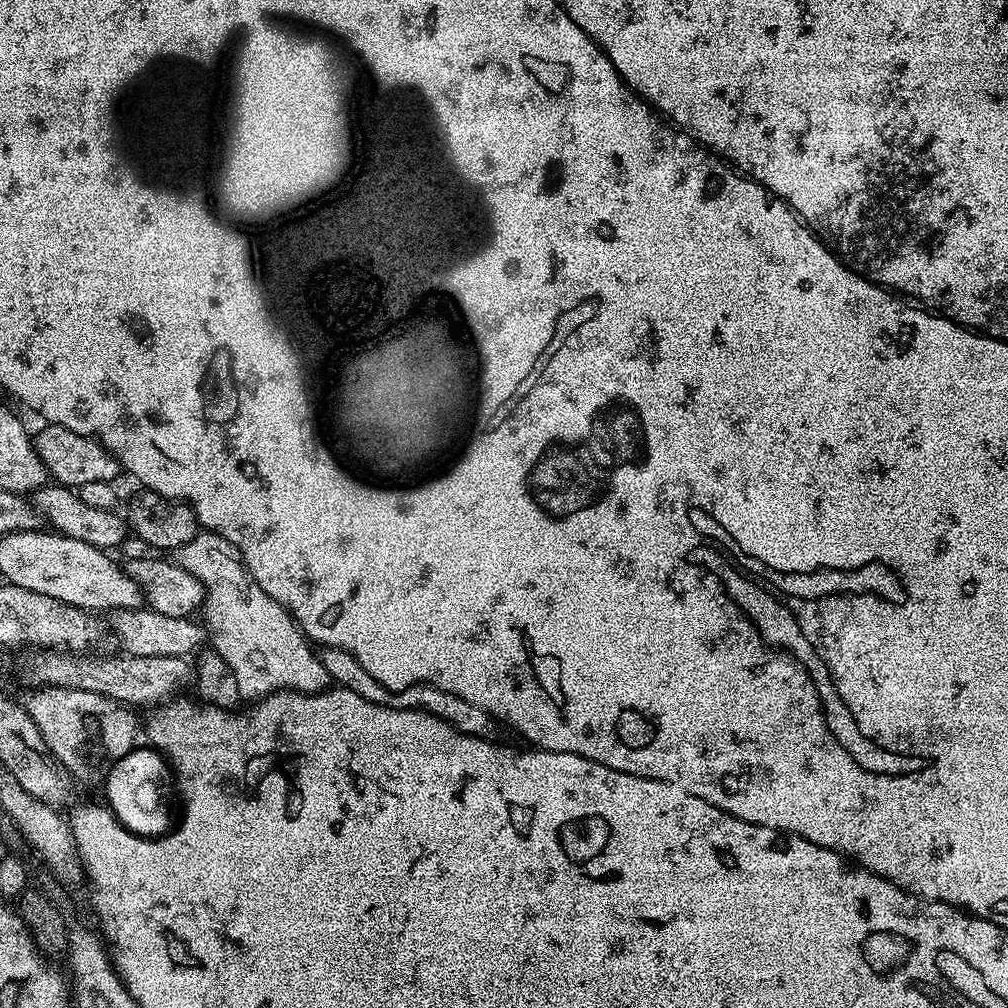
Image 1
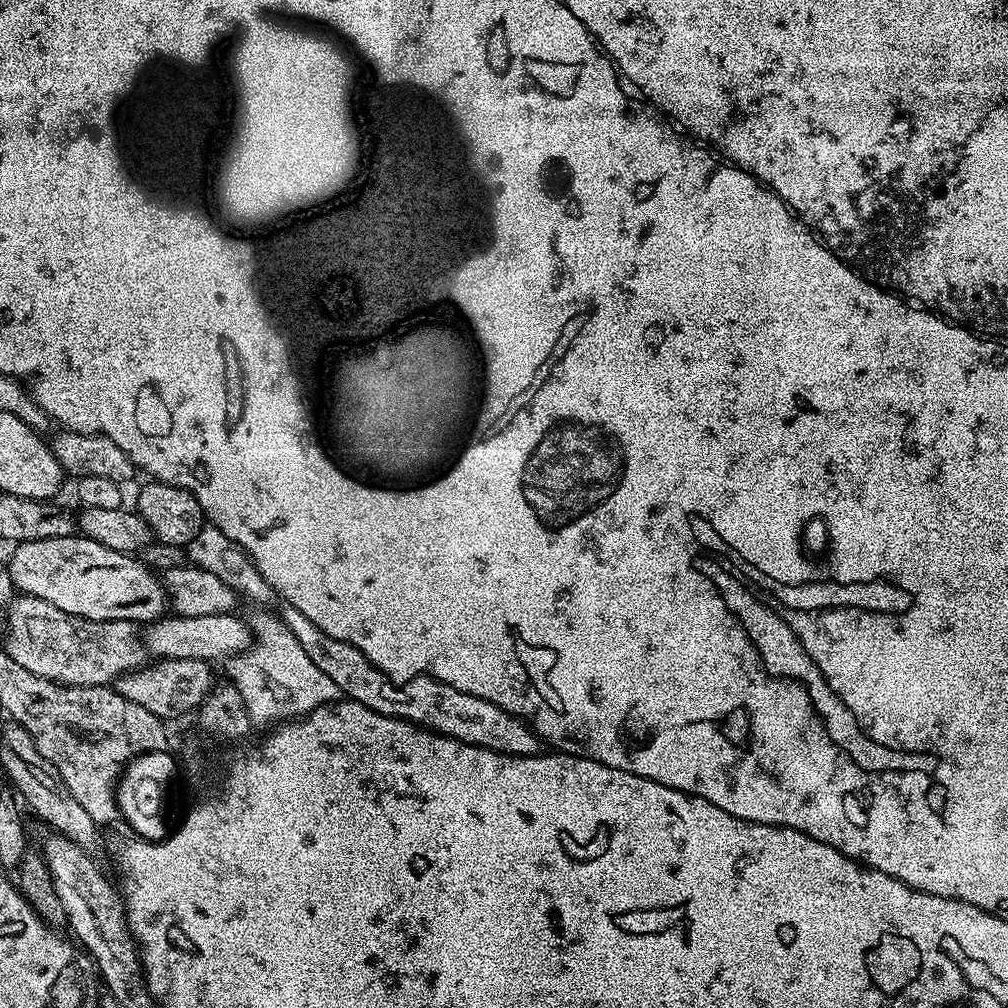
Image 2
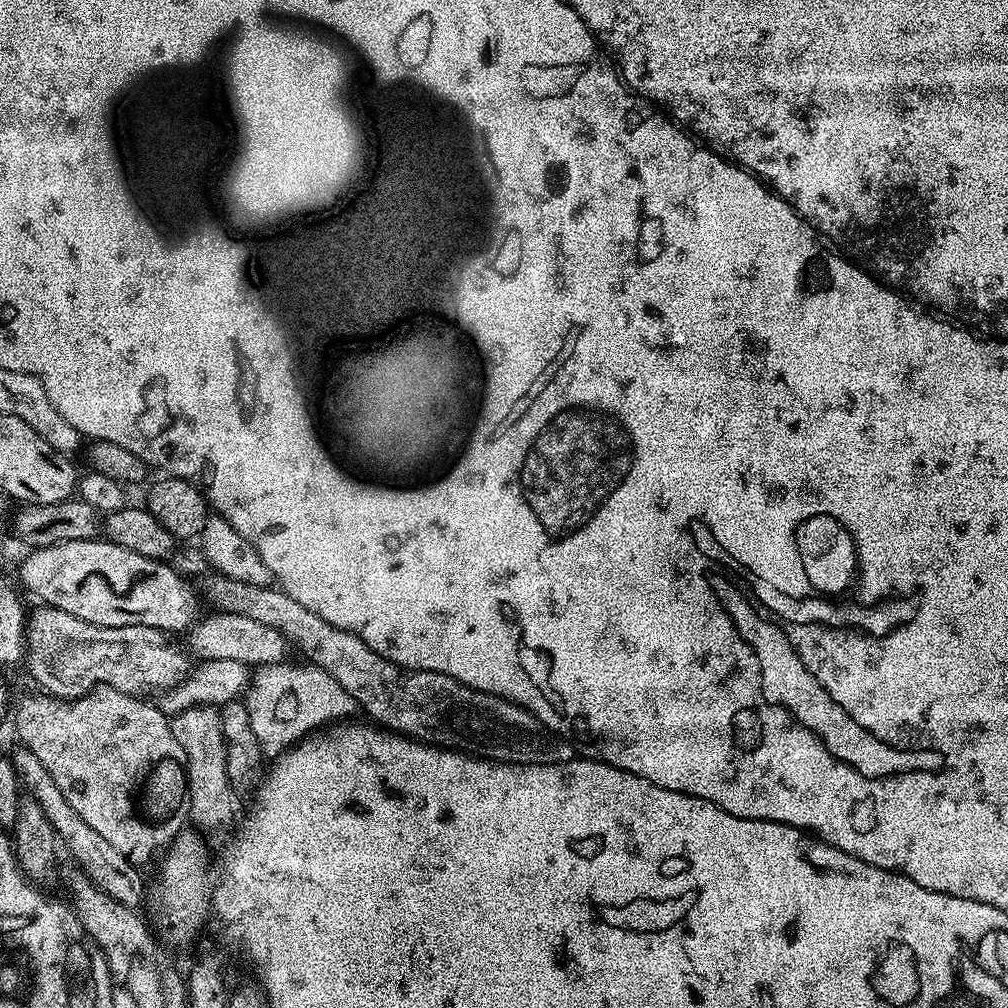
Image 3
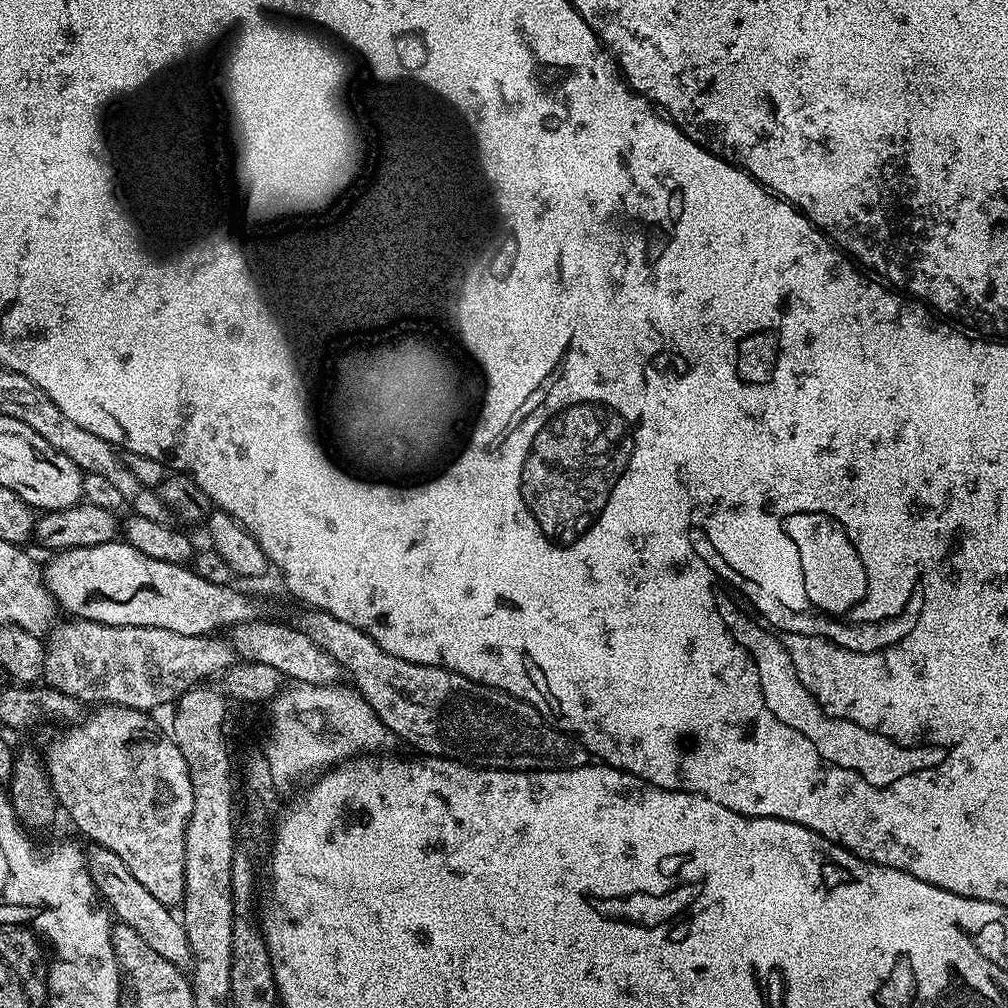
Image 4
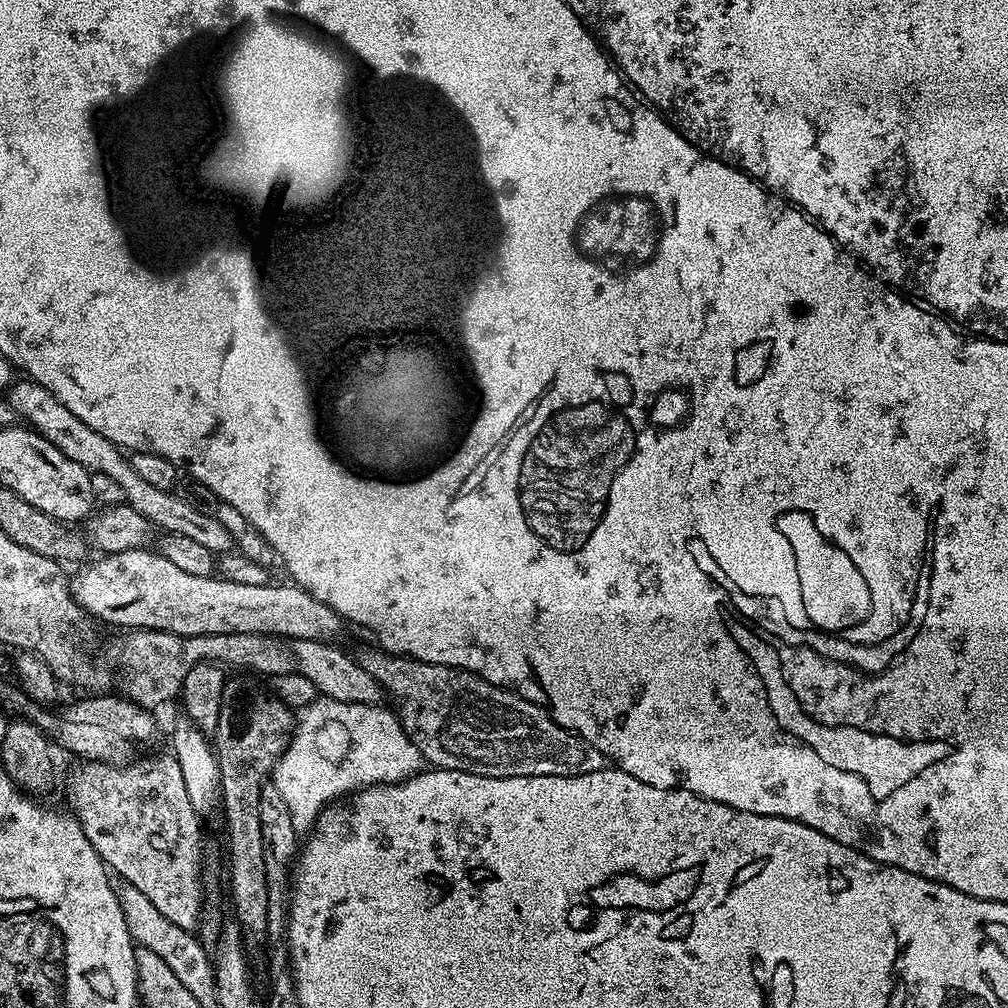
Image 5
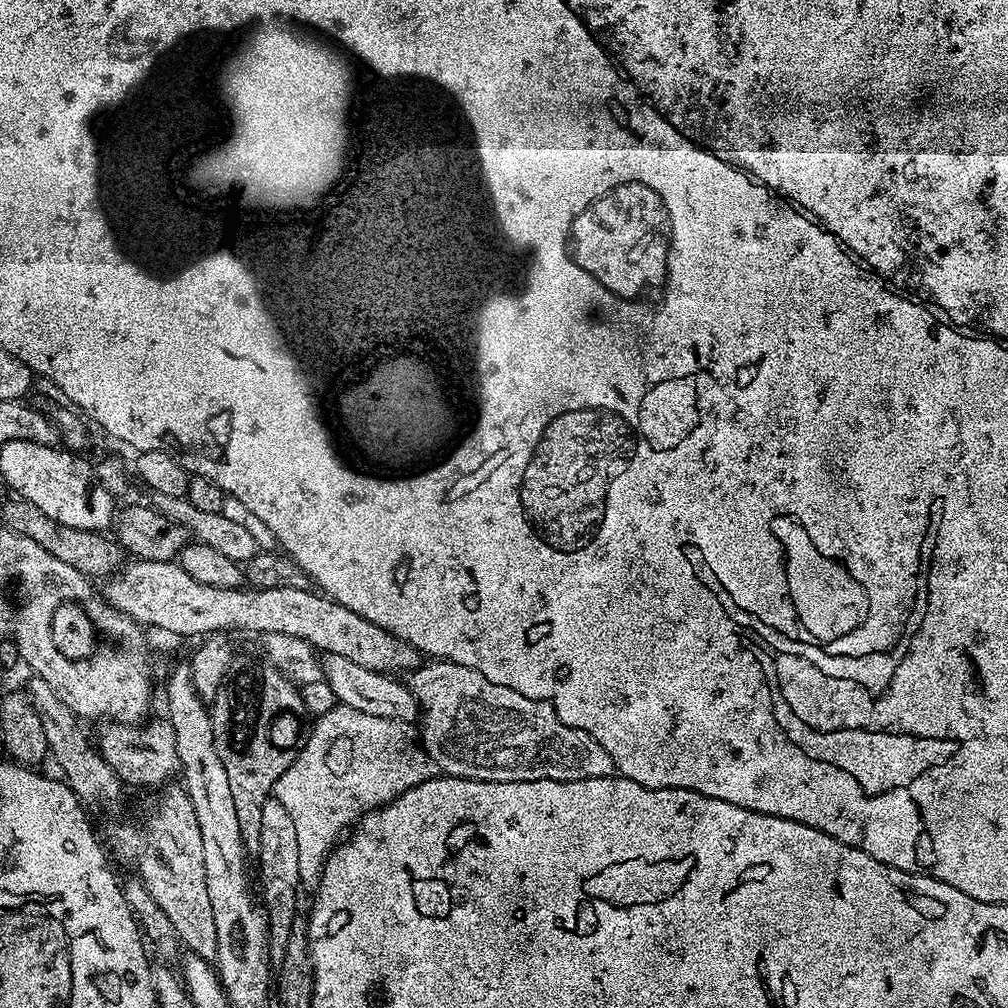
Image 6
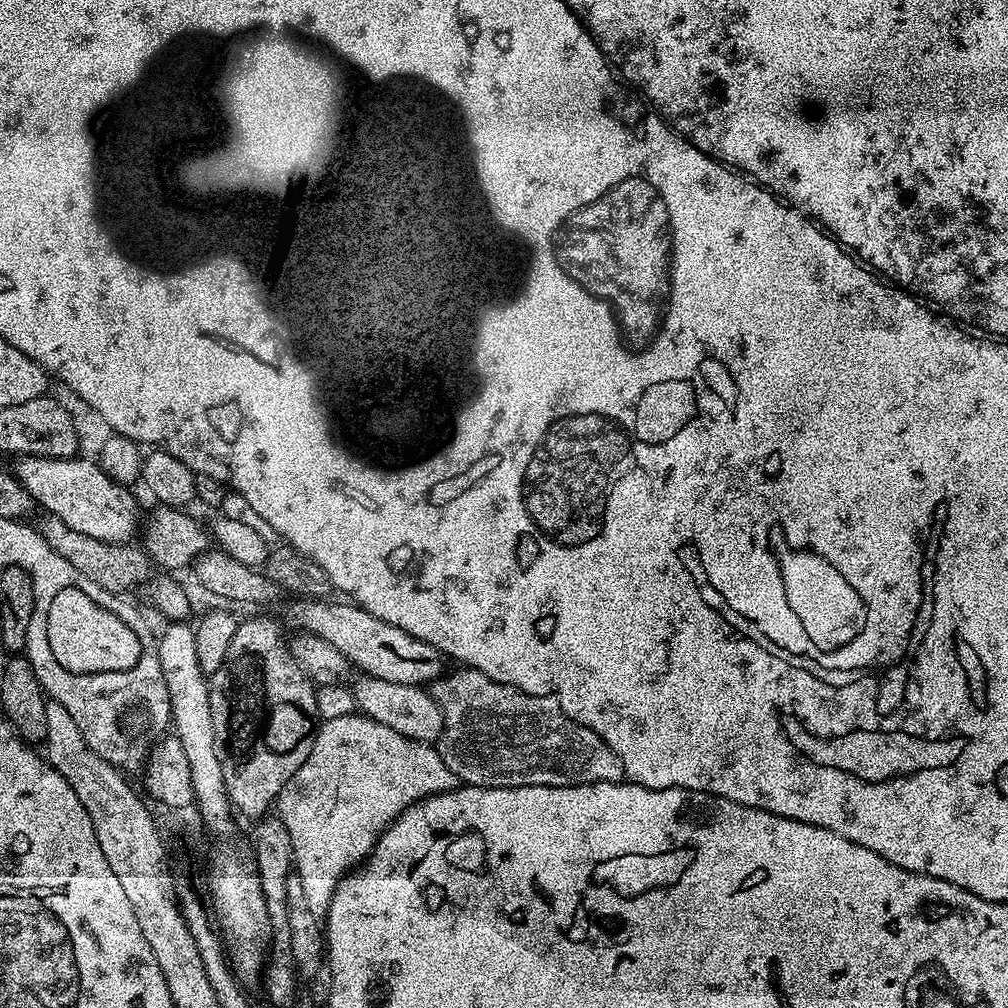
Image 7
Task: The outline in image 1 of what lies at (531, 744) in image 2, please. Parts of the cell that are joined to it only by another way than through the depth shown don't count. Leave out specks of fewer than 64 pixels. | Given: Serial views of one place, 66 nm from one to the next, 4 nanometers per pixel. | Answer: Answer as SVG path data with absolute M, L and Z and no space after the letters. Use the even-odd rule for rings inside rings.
M324 648L322 659L329 677L339 687L354 690L354 694L358 694L370 702L391 705L393 708L419 708L431 716L442 718L446 723L452 724L467 736L484 736L487 733L490 717L482 710L478 710L478 706L466 702L466 698L458 698L458 694L438 690L433 684L412 684L401 692L391 692L389 688L384 688L378 682L374 682L373 676L358 663L358 658L354 658L354 654L346 654L346 650L341 648Z

